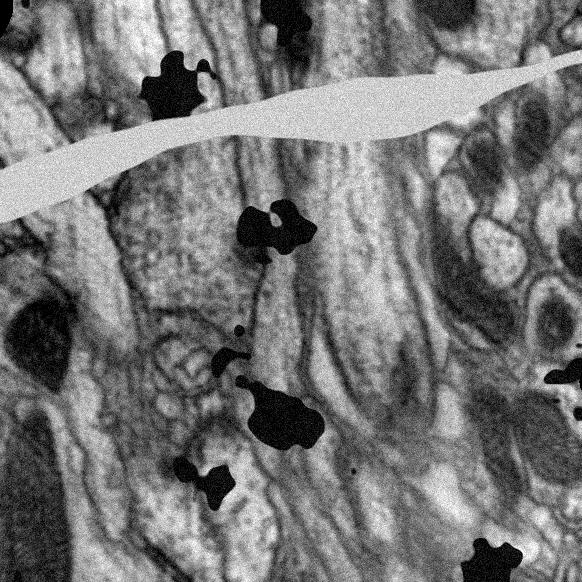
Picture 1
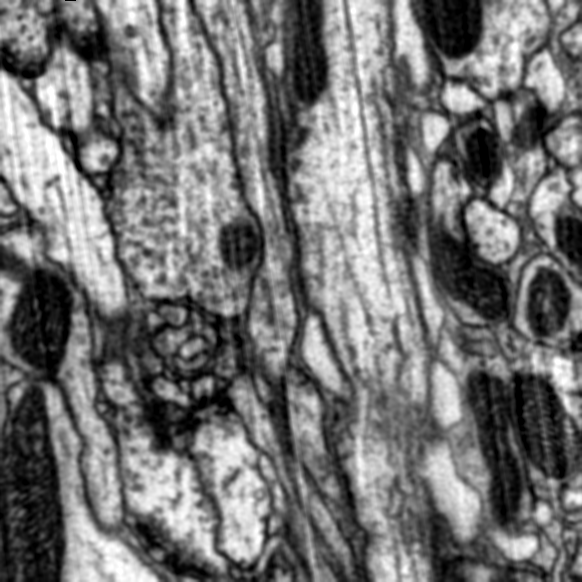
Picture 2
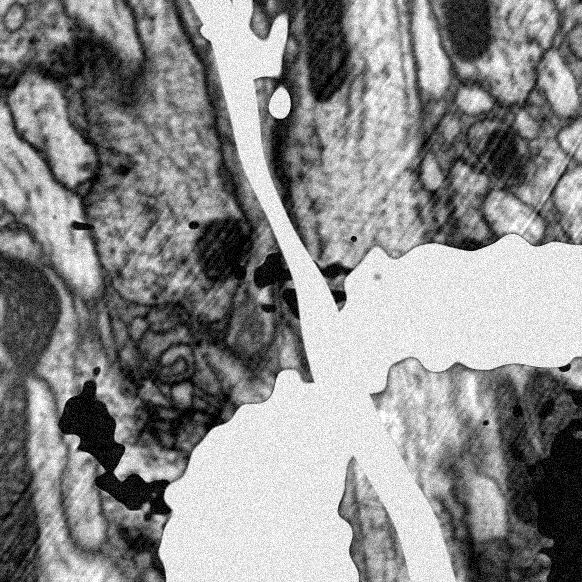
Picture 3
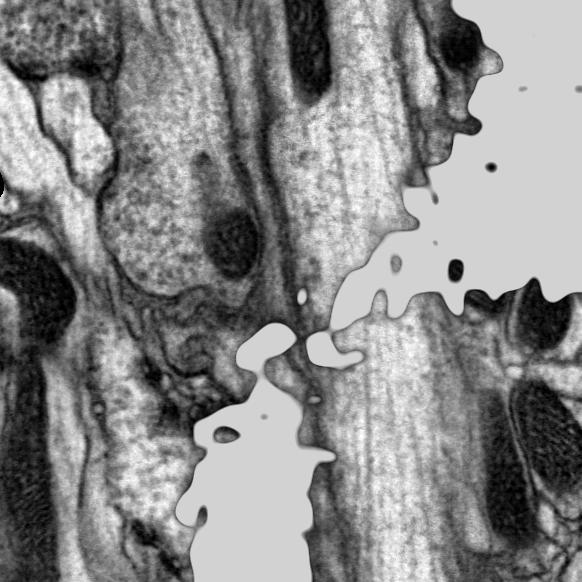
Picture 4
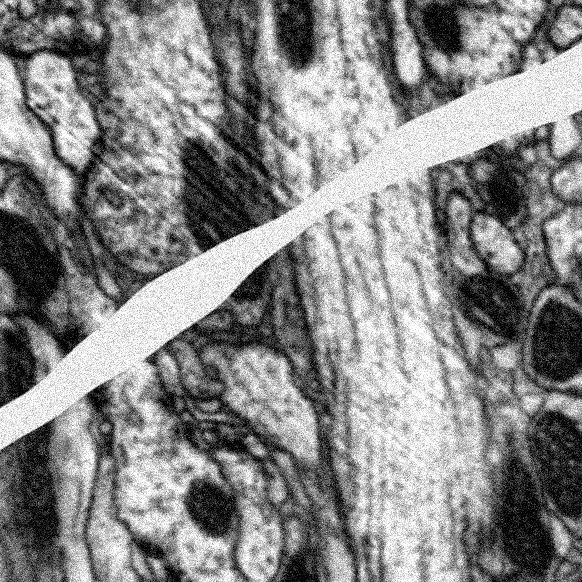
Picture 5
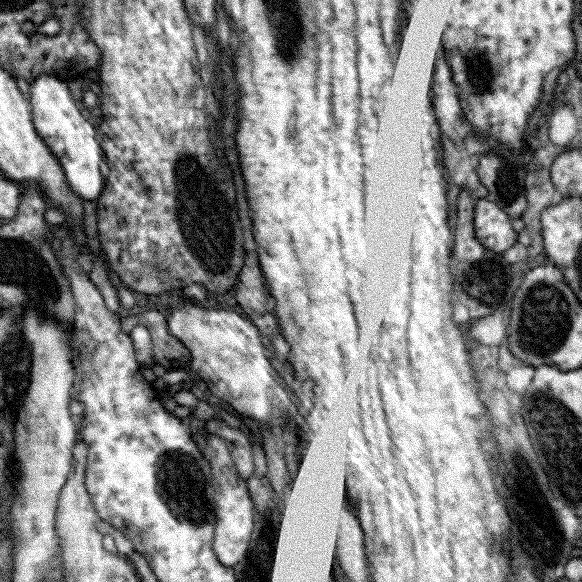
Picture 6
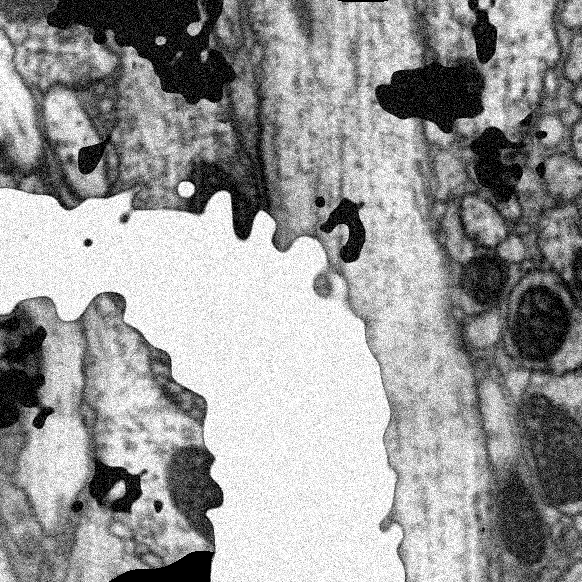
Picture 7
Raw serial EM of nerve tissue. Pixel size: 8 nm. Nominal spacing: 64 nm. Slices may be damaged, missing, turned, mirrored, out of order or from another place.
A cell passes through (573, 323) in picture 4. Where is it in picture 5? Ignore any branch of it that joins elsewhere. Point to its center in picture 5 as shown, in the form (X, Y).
(563, 352)

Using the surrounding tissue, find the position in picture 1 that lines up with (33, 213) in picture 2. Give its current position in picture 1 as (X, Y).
(39, 235)

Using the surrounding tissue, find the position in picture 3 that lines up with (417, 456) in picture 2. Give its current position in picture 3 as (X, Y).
(436, 449)

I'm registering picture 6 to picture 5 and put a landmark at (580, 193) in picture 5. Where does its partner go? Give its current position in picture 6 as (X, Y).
(579, 178)

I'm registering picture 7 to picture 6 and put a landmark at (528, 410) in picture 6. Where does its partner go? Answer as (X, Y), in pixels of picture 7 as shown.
(521, 408)

